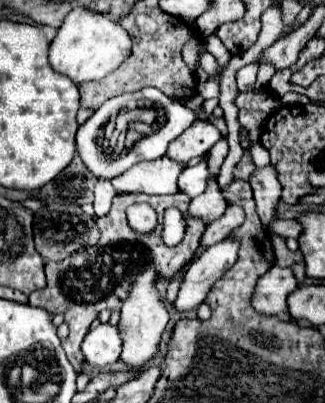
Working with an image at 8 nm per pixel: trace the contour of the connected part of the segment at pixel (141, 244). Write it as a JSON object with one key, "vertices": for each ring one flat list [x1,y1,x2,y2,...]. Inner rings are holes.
{"vertices":[[143,193,115,195,111,211,105,217,97,219,97,227,99,227,99,233,101,233,99,245,83,247,63,261,49,261,45,265,47,285,43,289,33,291,29,295,29,303,45,307,49,313,65,315,65,323,69,325,69,337,63,341,63,349,65,349,67,359,71,361,71,365,75,367,77,373,81,371,81,363,83,363,81,343,83,343,83,337,89,331,89,325,99,317,99,313,103,309,111,309,111,311,121,309,123,299,129,297,131,283,135,281,135,277,143,269,155,267,157,279,175,279,181,273,181,269,187,267,187,263,195,257,195,251,199,247,199,239,205,231,205,225,187,217,187,205,189,205,189,197,185,193,165,195,165,197,149,197,149,195,143,195],[141,201,155,205,159,217,167,207,175,205,177,209,181,209,187,229,185,229,185,237,179,245,175,245,175,247,161,245,159,229,145,235,145,233,133,231,127,225,127,215,125,215,127,207,133,205,133,203,141,203]]}

